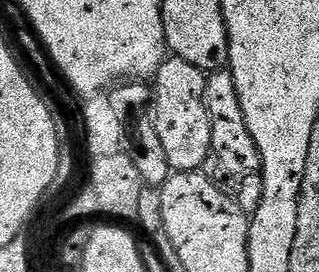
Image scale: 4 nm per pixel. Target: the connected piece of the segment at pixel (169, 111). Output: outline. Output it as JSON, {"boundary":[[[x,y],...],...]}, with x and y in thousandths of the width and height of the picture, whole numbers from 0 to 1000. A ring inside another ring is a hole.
{"boundary":[[[542,202],[517,213],[489,261],[470,324],[470,397],[483,415],[483,467],[495,478],[508,551],[520,551],[520,596],[533,596],[542,632],[636,621],[646,581],[665,570],[658,419],[646,419],[639,357],[649,298],[652,279],[621,257],[621,243],[596,243],[596,228],[571,228],[571,213]]]}

